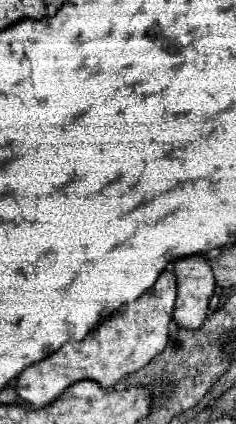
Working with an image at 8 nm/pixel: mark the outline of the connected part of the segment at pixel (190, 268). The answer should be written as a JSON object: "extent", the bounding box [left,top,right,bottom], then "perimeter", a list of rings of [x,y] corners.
{"extent":[174,256,216,328],"perimeter":[[[190,256],[176,262],[174,274],[178,284],[174,322],[180,328],[200,328],[216,288],[212,268],[204,256]]]}

